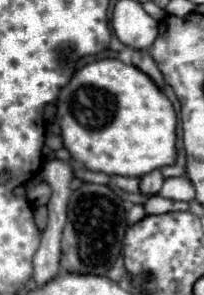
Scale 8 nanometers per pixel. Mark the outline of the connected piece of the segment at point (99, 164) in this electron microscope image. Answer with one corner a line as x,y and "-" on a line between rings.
101,59
85,65
73,75
67,87
61,89
57,103
57,123
61,125
63,145
75,161
81,161
91,171
123,177
143,177
155,169
163,169
177,161
177,113
167,95
151,77
135,65
119,59

